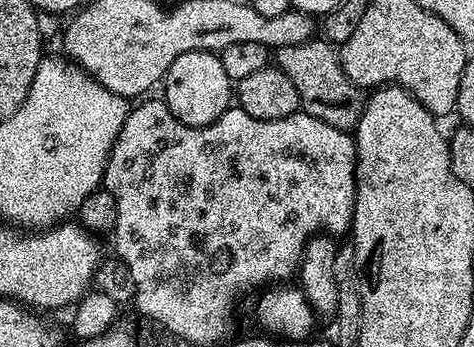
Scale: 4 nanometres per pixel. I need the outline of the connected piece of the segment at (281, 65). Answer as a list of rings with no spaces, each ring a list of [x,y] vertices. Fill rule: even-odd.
[[[324,40],[288,42],[285,46],[276,47],[275,65],[277,69],[284,72],[287,80],[291,80],[291,84],[295,84],[295,92],[299,92],[301,110],[304,113],[315,116],[315,120],[323,120],[323,124],[331,124],[331,128],[352,131],[356,127],[359,116],[365,107],[366,95],[363,93],[362,87],[349,81],[347,72],[343,72],[341,67],[338,51],[330,43]]]

